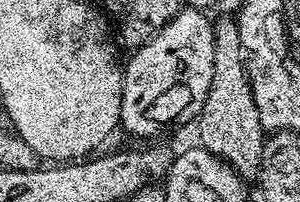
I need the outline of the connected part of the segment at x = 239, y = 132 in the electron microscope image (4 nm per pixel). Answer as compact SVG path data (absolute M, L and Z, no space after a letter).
M235 17L215 19L214 80L210 80L210 92L206 92L206 100L198 115L199 122L199 145L229 162L241 178L251 180L259 175L266 131L255 103L252 82L248 79L240 23Z

